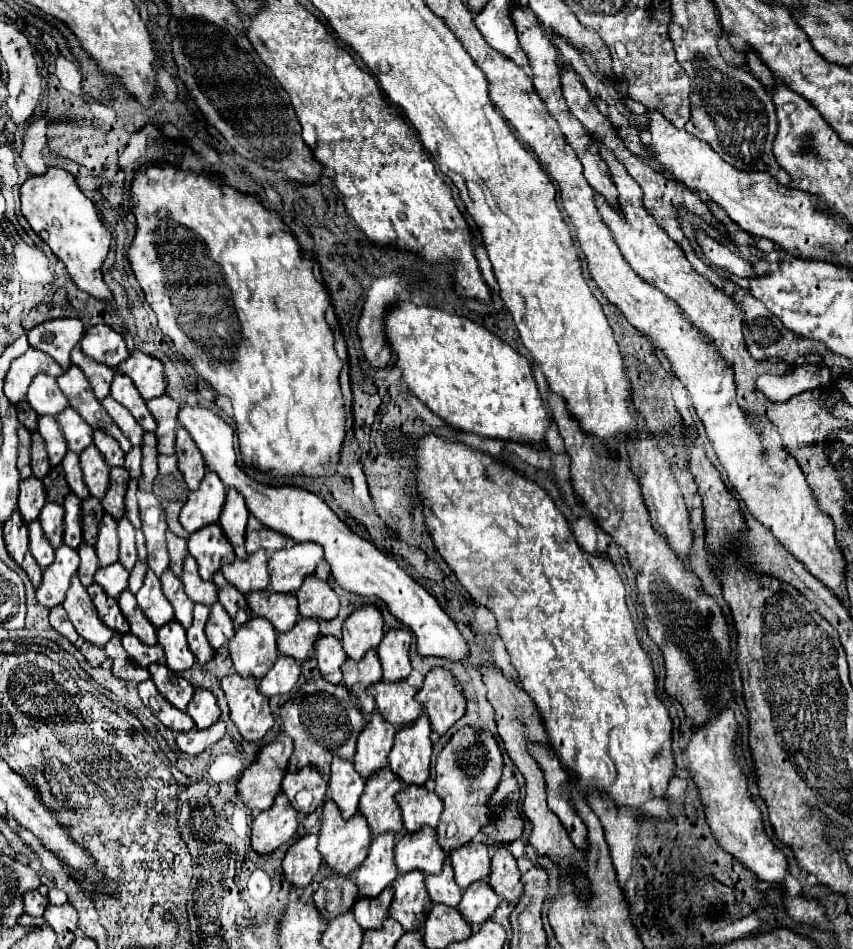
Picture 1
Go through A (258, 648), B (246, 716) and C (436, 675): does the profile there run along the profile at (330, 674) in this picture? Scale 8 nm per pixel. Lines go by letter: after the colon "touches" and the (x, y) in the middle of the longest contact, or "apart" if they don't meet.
A: apart
B: apart
C: apart

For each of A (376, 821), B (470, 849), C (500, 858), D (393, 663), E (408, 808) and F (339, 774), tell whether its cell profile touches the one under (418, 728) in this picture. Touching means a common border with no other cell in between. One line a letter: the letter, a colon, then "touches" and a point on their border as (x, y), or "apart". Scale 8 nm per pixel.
A: touches (396, 775)
B: apart
C: apart
D: apart
E: touches (413, 784)
F: apart

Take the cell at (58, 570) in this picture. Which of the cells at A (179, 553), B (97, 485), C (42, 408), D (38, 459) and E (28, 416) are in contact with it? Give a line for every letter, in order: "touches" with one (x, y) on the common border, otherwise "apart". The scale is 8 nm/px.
A: apart
B: apart
C: apart
D: apart
E: apart

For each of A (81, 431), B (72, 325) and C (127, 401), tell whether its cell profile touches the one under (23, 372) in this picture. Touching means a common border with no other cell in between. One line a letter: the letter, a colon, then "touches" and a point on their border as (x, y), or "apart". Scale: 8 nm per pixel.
A: apart
B: touches (49, 355)
C: apart

